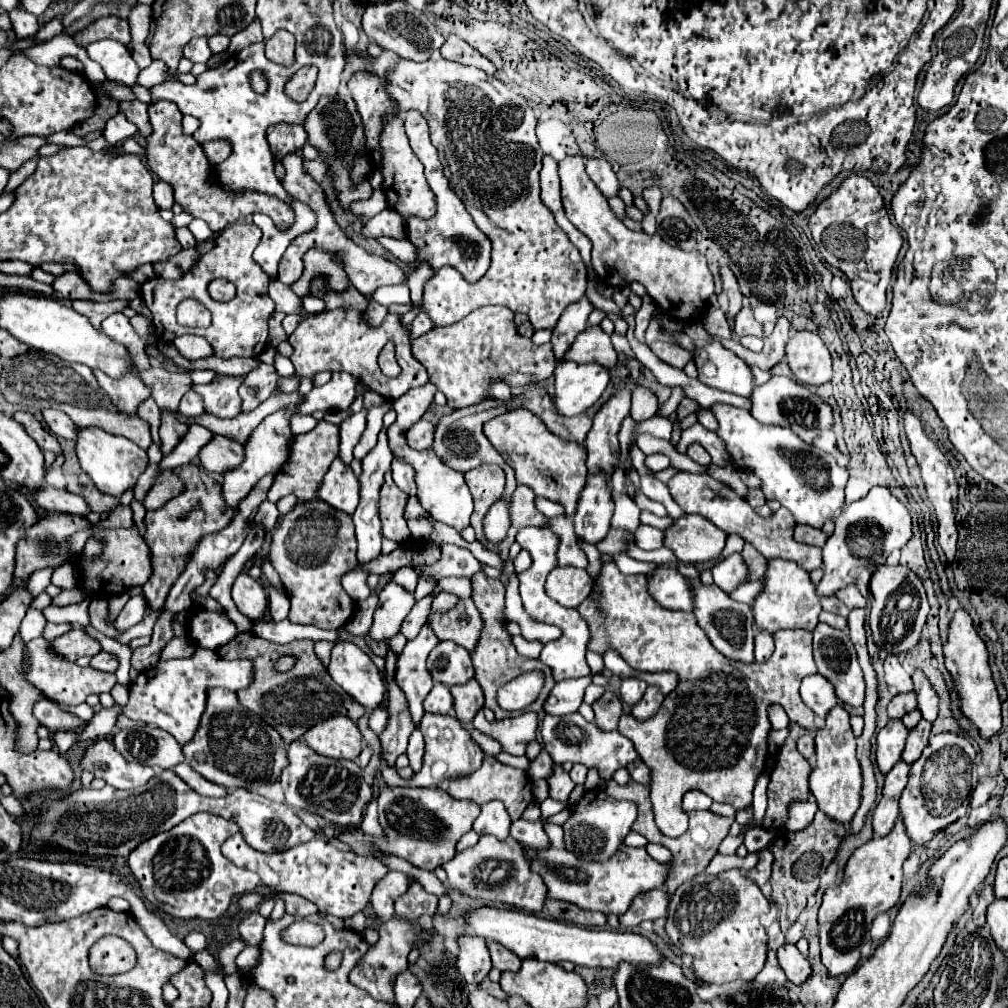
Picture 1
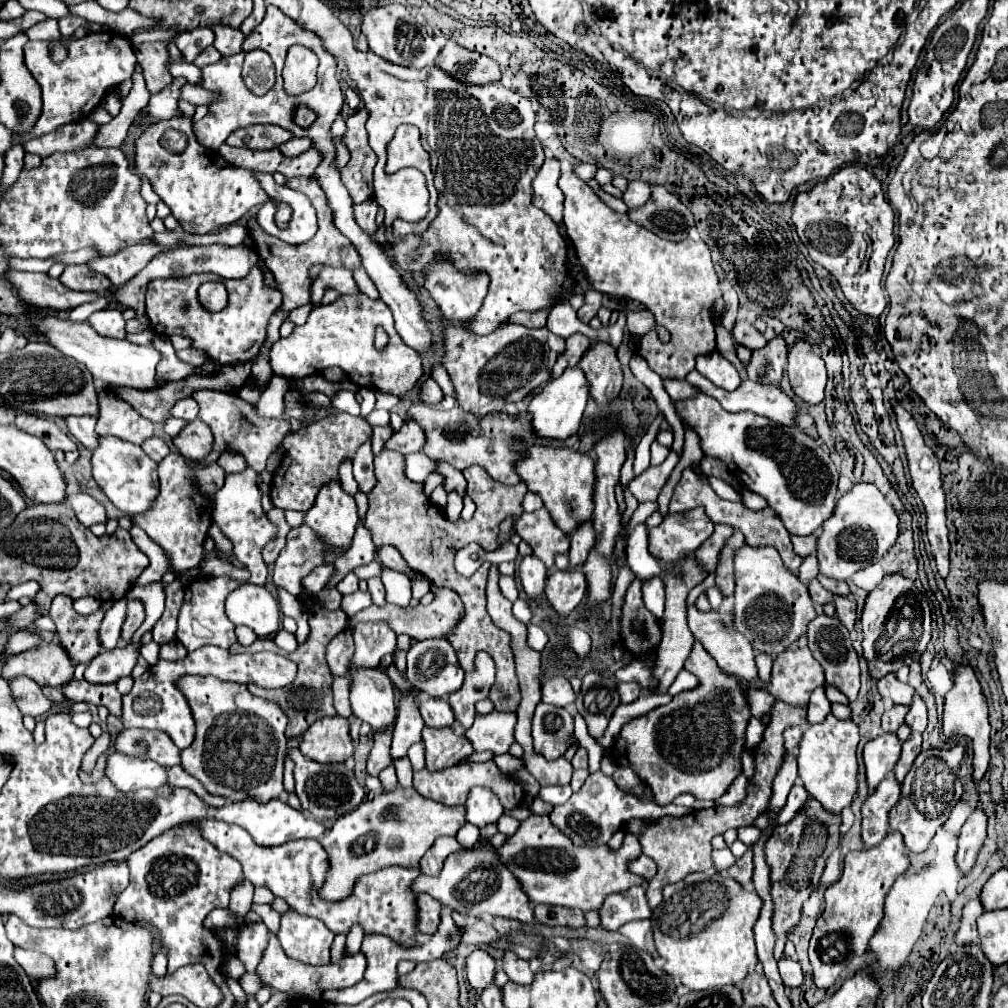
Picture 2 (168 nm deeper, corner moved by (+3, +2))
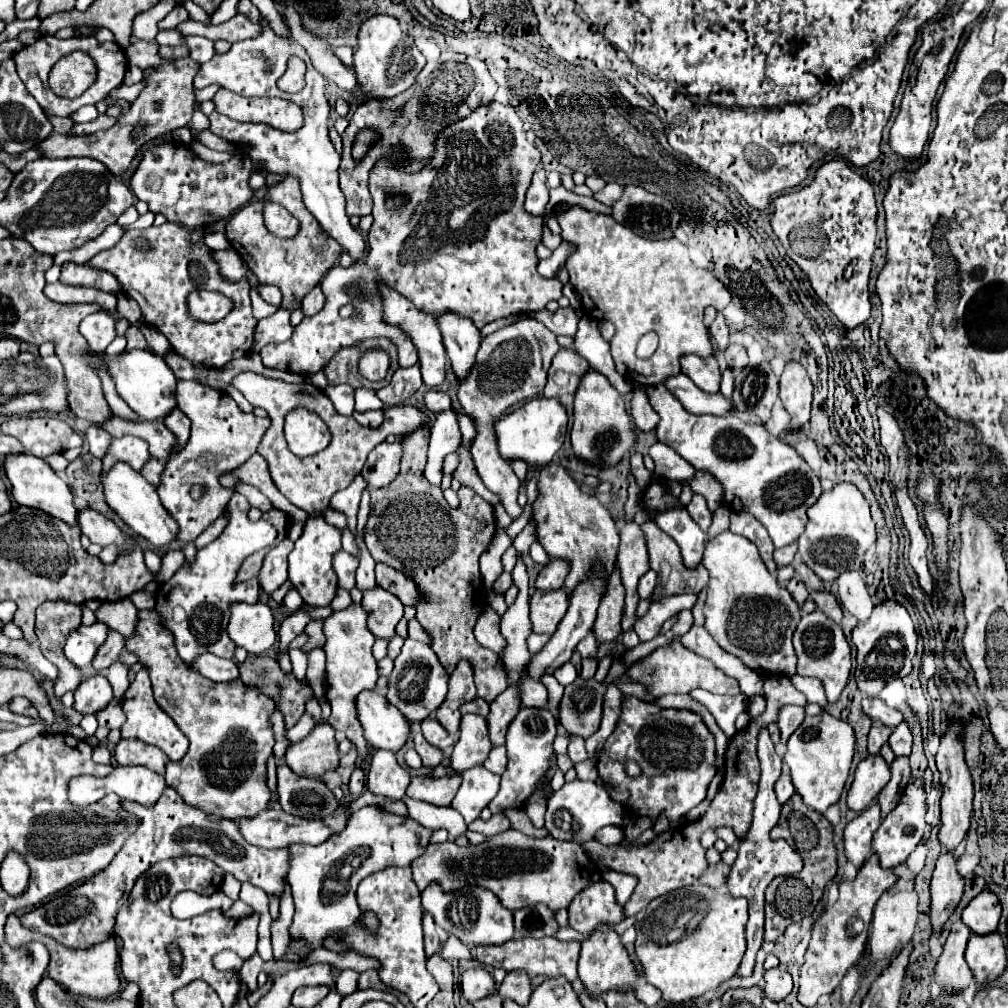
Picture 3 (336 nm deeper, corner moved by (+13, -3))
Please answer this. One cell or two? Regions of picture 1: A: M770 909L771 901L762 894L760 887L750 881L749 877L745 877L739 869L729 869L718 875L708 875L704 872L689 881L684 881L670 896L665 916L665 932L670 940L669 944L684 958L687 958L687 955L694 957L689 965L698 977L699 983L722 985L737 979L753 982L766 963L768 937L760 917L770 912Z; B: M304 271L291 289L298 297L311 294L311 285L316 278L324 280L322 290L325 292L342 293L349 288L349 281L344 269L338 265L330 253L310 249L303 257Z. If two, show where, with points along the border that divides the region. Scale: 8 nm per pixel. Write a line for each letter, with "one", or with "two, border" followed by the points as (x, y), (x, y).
A: one
B: one

